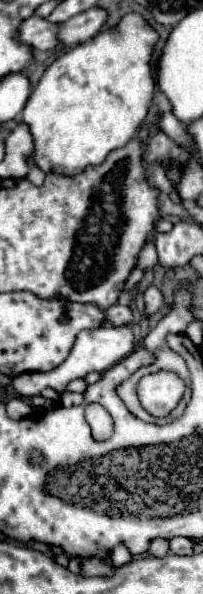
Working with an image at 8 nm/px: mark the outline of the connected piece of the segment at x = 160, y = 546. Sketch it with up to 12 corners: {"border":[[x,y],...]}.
{"border":[[152,540],[148,554],[164,558],[168,554],[168,540]]}

